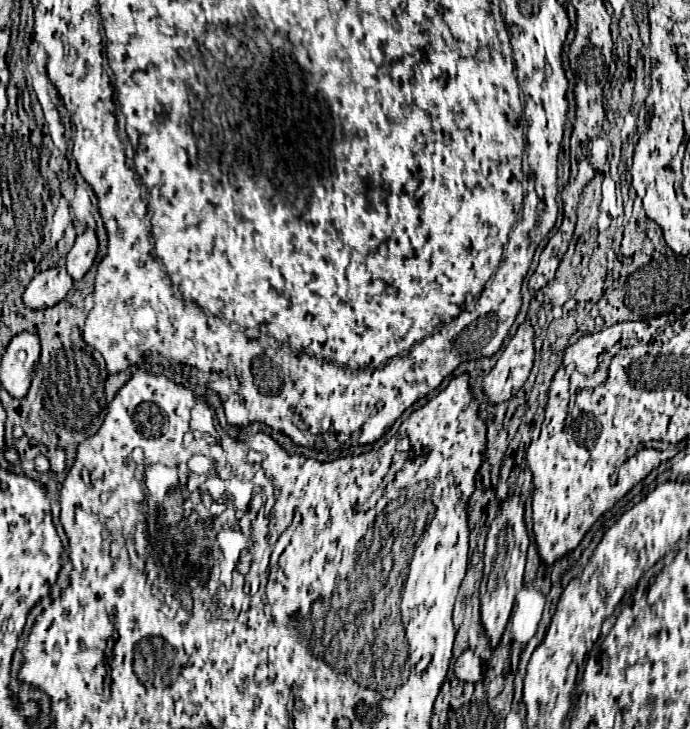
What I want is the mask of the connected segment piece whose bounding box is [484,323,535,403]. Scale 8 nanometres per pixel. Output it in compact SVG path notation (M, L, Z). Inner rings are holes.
M521 324L494 369L484 377L484 393L490 403L510 399L526 383L534 362L534 336L532 325Z

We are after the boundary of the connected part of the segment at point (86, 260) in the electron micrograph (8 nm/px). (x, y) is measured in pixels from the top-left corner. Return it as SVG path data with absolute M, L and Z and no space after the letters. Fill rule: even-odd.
M86 227L82 235L76 237L74 247L66 257L66 267L72 279L82 279L84 273L92 267L98 253L98 233L96 227Z

